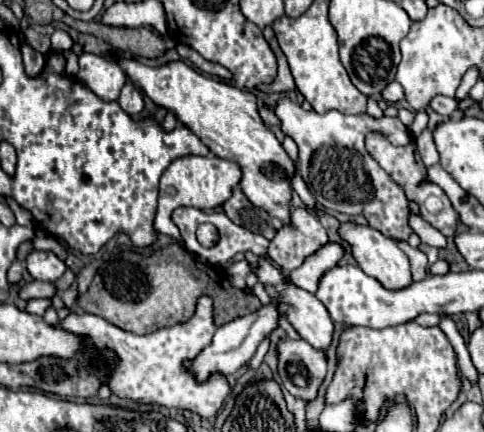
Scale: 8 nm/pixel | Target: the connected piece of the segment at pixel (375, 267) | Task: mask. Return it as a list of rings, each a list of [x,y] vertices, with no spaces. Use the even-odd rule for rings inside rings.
[[[343,222],[339,226],[339,236],[345,240],[351,248],[353,258],[361,266],[361,270],[373,278],[377,278],[385,288],[397,290],[409,286],[411,280],[411,270],[409,270],[409,258],[407,254],[395,244],[395,240],[383,236],[379,230],[371,228],[369,224],[357,224],[357,222]]]

